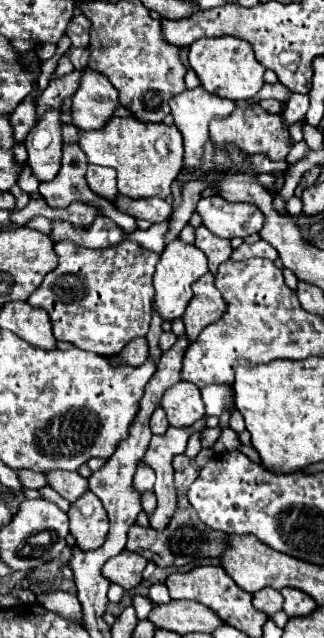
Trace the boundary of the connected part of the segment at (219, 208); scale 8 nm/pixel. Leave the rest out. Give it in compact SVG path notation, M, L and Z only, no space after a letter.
M219 195L201 197L197 211L203 223L217 237L233 239L259 233L265 225L265 215L253 203L231 203Z

